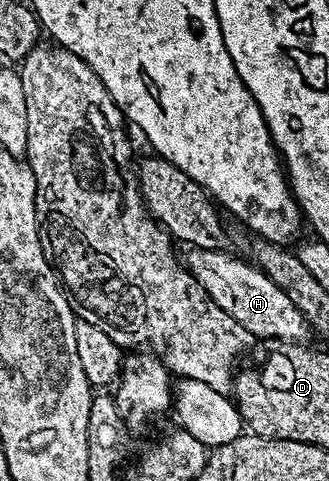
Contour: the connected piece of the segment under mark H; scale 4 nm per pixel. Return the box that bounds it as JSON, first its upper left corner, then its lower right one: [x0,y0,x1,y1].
[184,246,309,342]

